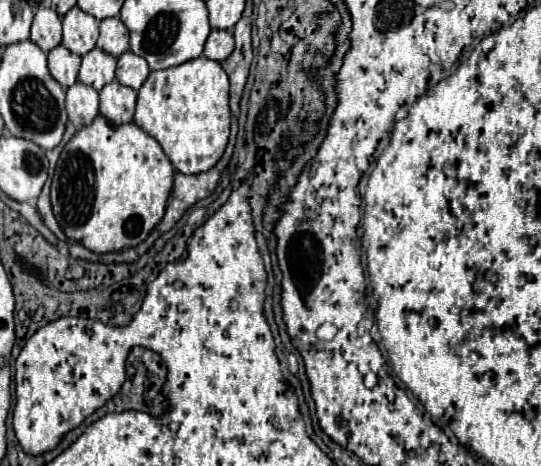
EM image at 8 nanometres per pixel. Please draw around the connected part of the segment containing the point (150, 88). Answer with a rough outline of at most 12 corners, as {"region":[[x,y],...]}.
{"region":[[197,57],[151,71],[135,123],[175,171],[217,165],[229,79]]}

